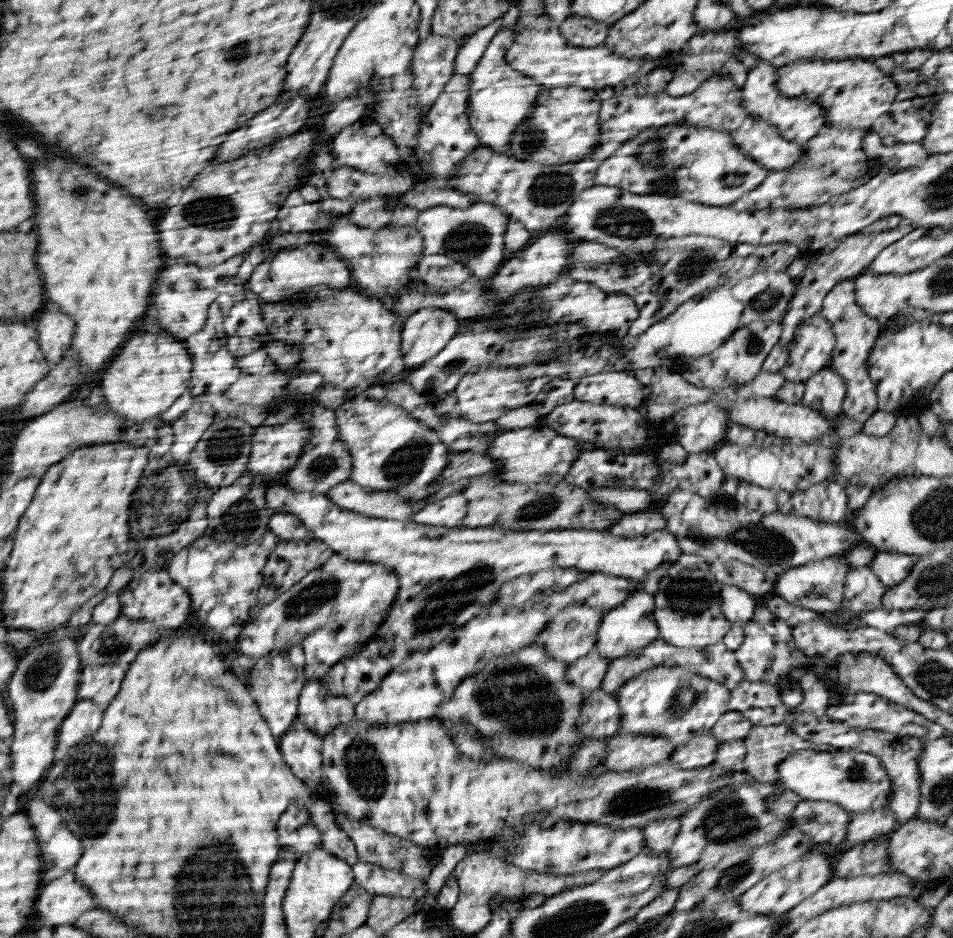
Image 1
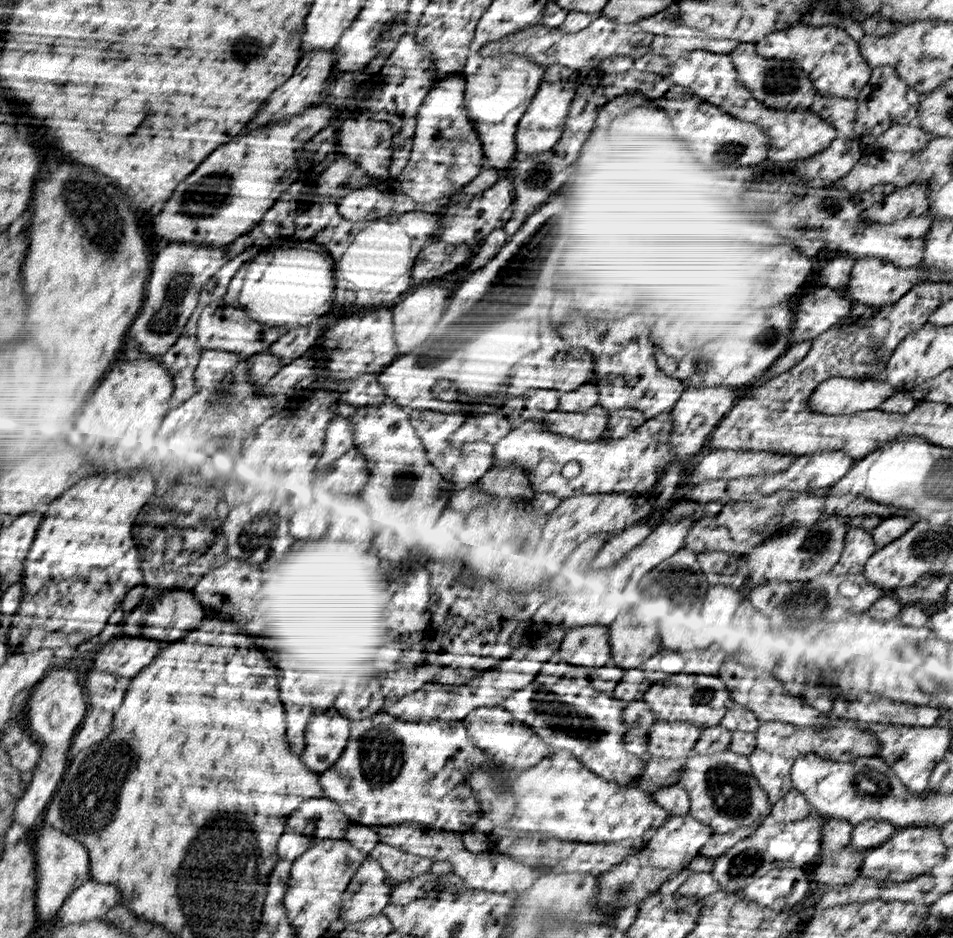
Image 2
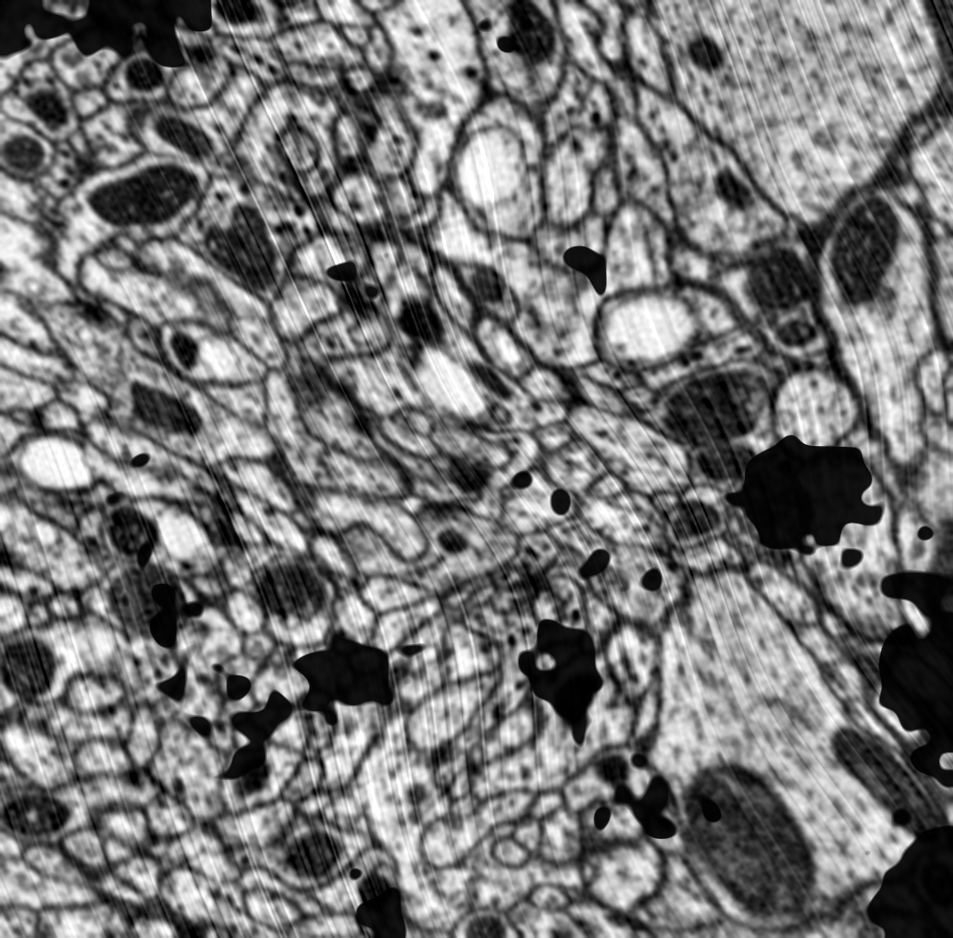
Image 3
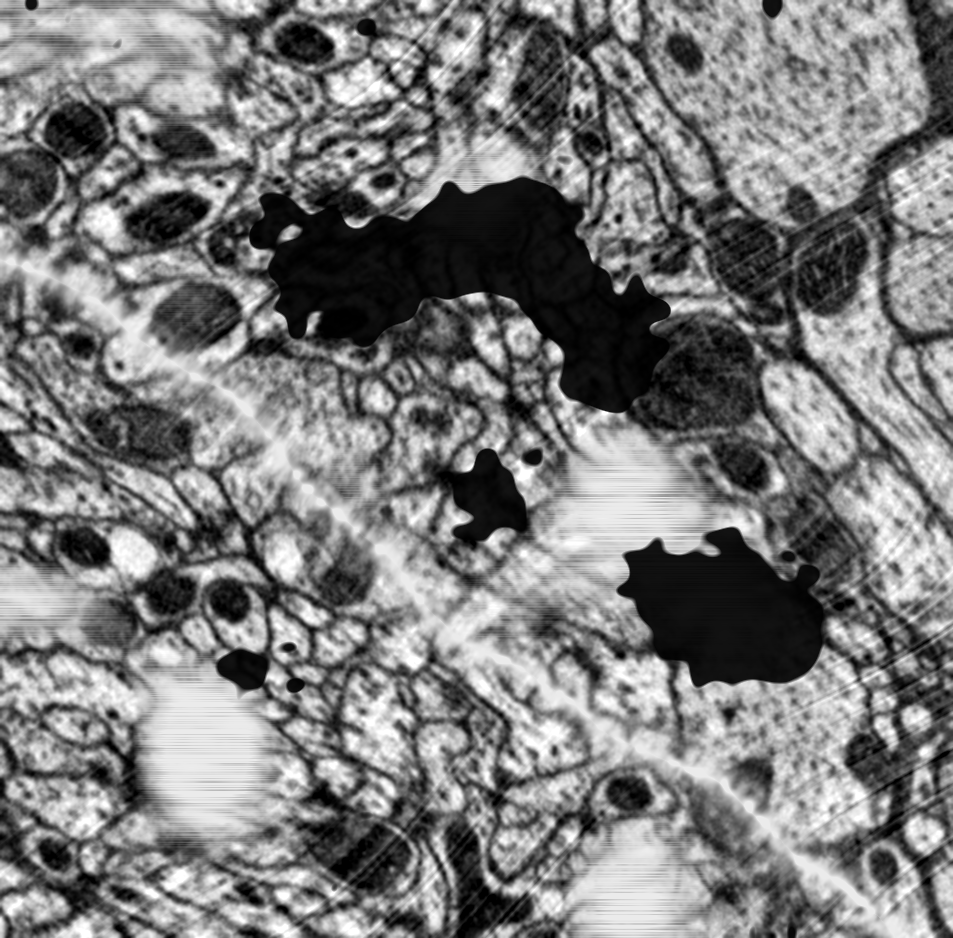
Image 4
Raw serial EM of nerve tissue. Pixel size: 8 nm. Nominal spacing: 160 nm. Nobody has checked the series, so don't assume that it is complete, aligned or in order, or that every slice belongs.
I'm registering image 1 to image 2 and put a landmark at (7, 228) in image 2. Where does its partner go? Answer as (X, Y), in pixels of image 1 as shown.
(17, 228)

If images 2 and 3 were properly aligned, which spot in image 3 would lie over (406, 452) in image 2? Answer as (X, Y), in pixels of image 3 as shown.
(536, 463)

